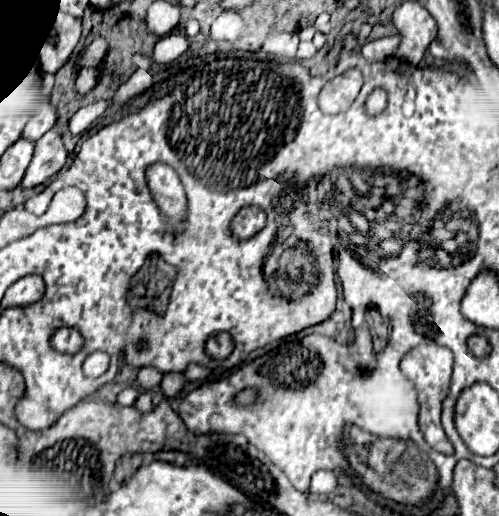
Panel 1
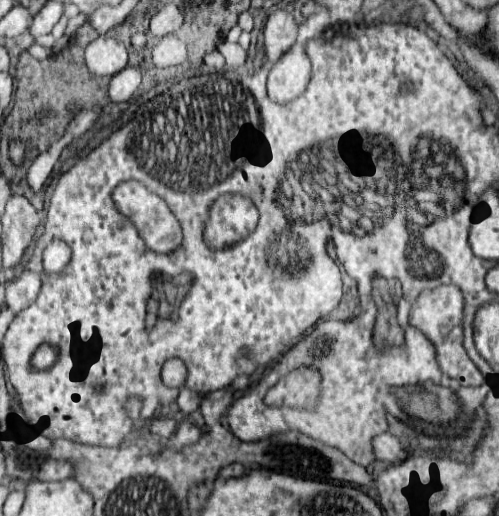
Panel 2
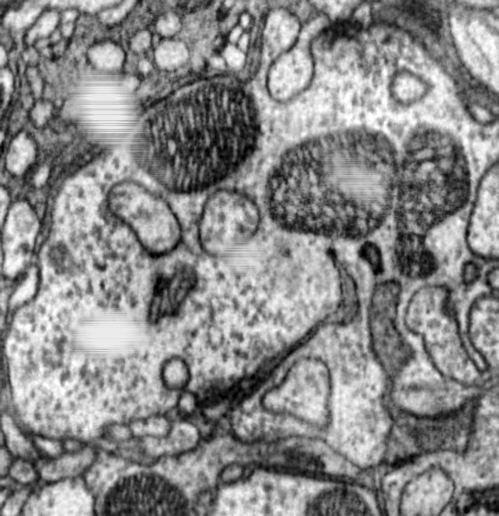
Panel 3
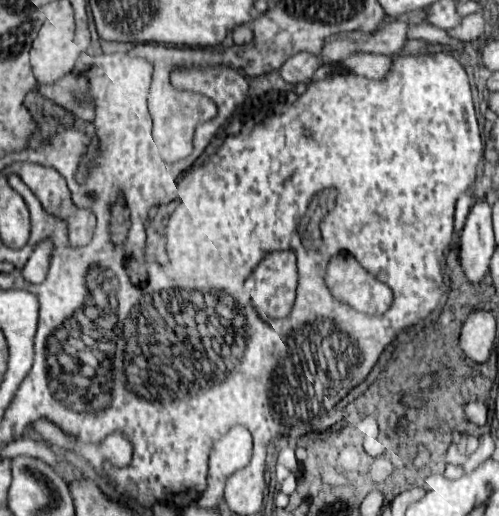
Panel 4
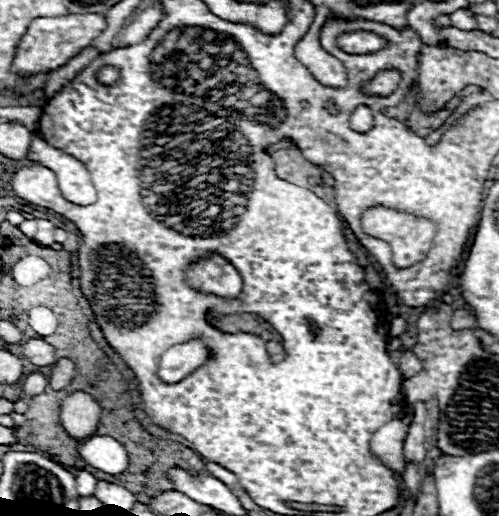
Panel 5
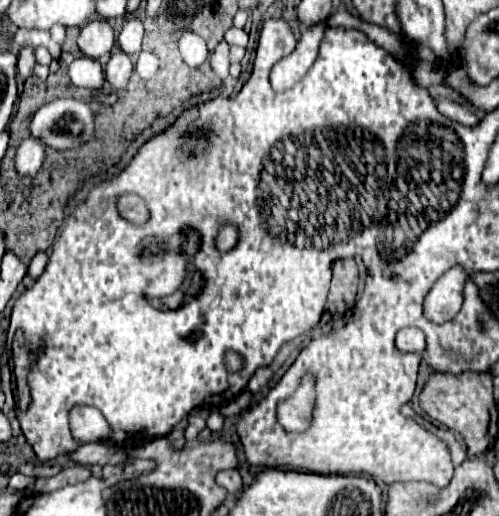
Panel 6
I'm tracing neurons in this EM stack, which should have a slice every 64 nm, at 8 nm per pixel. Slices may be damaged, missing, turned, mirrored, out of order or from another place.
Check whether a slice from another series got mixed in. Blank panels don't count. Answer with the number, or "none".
none

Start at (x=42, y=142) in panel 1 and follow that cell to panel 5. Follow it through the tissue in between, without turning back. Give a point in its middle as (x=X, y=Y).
(x=203, y=489)

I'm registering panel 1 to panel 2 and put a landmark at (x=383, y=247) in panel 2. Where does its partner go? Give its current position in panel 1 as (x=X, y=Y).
(x=385, y=286)

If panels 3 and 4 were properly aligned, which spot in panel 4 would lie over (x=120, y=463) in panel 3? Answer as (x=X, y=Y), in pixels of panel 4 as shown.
(x=355, y=37)

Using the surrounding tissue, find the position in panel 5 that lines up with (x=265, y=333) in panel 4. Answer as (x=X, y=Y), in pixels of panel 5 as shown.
(x=180, y=249)

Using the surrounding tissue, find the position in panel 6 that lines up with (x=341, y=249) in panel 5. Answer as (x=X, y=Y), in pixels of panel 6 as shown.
(x=277, y=346)

